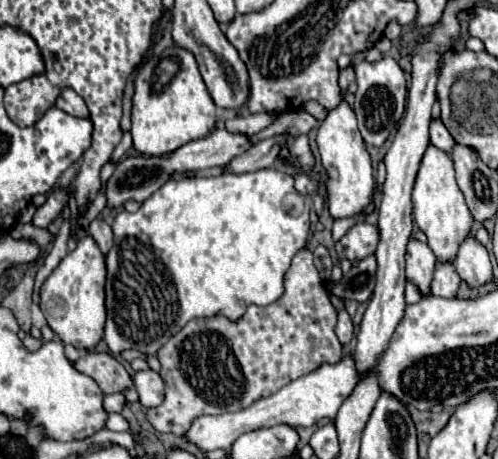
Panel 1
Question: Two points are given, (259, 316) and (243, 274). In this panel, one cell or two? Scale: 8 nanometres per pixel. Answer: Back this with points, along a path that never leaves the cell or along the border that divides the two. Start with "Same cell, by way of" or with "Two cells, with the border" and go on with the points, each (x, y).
Two cells, with the border (202, 318), (221, 316), (236, 323), (243, 317), (251, 305), (267, 306), (274, 303), (284, 293), (284, 278), (295, 256)

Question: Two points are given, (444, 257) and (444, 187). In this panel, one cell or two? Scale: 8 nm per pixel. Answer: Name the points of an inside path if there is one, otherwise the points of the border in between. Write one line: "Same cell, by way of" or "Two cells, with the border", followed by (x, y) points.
Same cell, by way of (449, 249)

